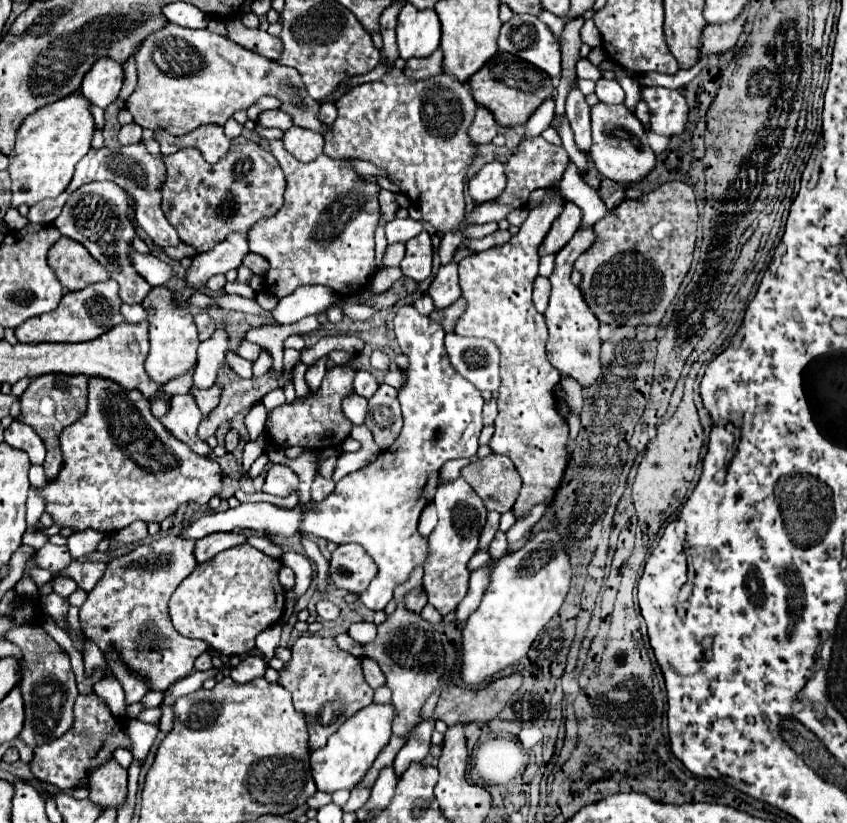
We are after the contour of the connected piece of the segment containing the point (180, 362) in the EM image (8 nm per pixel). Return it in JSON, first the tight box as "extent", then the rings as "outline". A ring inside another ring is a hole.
{"extent":[142,286,200,386],"outline":[[[162,286],[152,288],[152,292],[146,296],[146,300],[142,304],[152,306],[156,310],[156,314],[148,320],[150,322],[150,352],[146,358],[146,372],[156,384],[162,386],[178,376],[184,376],[190,368],[194,368],[196,348],[198,348],[200,340],[198,340],[198,332],[196,332],[192,314],[184,312],[186,308],[182,308],[178,302],[172,300],[170,290],[166,290]]]}

